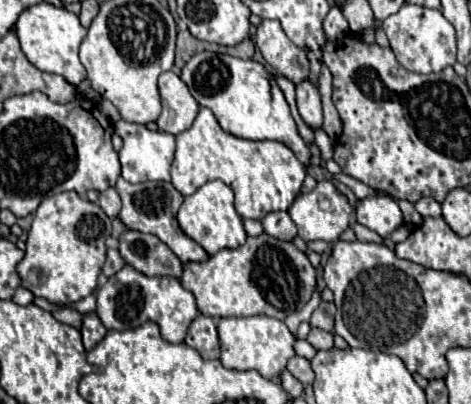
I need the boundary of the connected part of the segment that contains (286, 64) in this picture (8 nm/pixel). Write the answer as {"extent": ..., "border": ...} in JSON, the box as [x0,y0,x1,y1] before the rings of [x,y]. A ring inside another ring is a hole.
{"extent":[254,20,308,84],"border":[[[262,20],[254,42],[264,60],[290,82],[298,84],[308,76],[306,52],[290,42],[278,20]]]}

